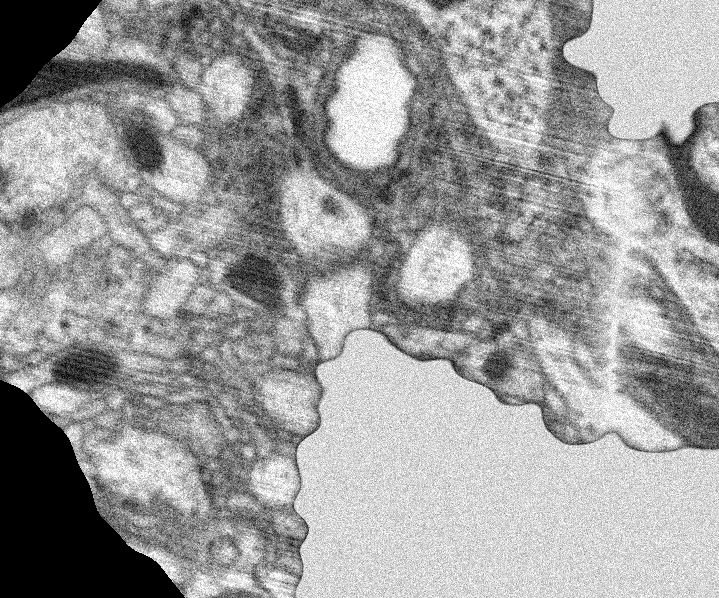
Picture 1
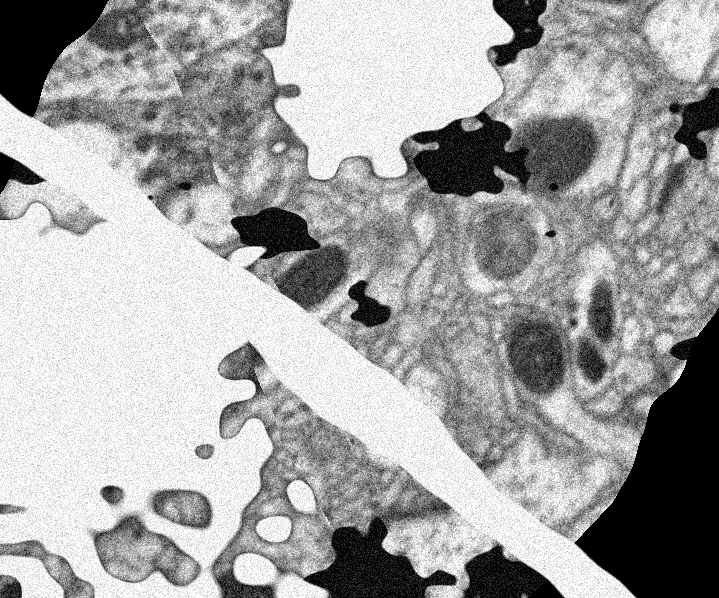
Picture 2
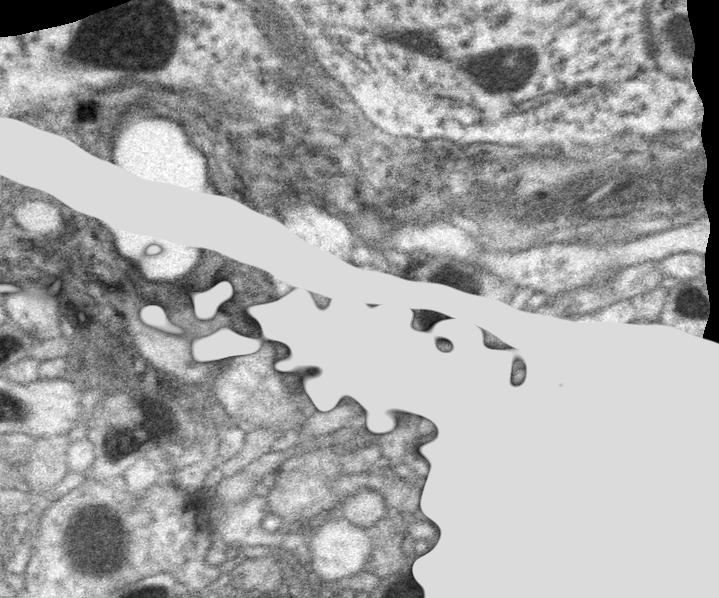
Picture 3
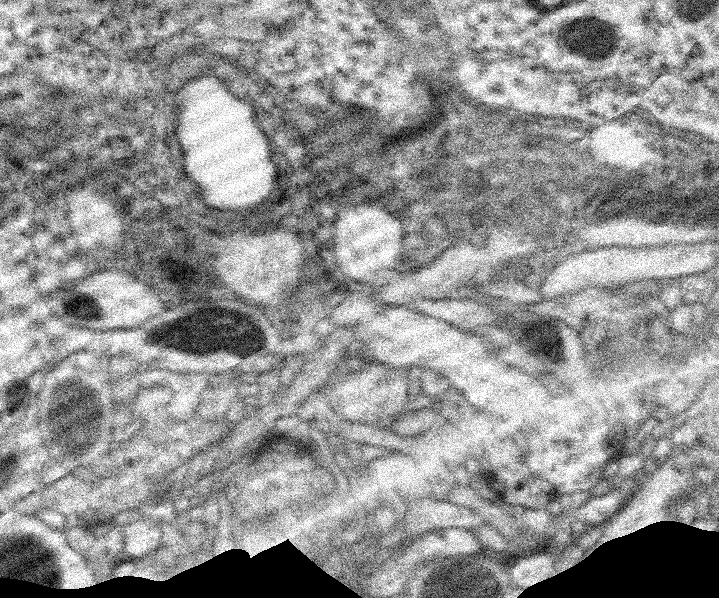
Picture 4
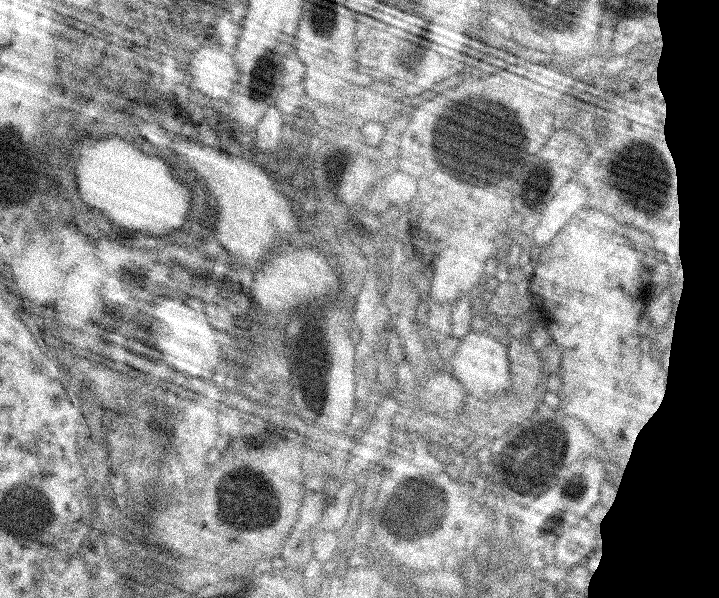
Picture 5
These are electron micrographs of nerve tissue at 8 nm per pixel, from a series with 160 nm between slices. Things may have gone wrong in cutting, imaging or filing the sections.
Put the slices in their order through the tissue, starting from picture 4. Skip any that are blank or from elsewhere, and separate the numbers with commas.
4, 1, 3, 5, 2

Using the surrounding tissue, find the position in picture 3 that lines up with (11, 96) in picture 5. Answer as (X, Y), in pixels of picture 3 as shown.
(56, 33)

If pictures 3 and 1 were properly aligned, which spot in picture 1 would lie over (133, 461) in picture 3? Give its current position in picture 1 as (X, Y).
(195, 250)

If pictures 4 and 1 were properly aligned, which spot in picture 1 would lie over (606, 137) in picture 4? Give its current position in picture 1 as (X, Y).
(645, 321)

